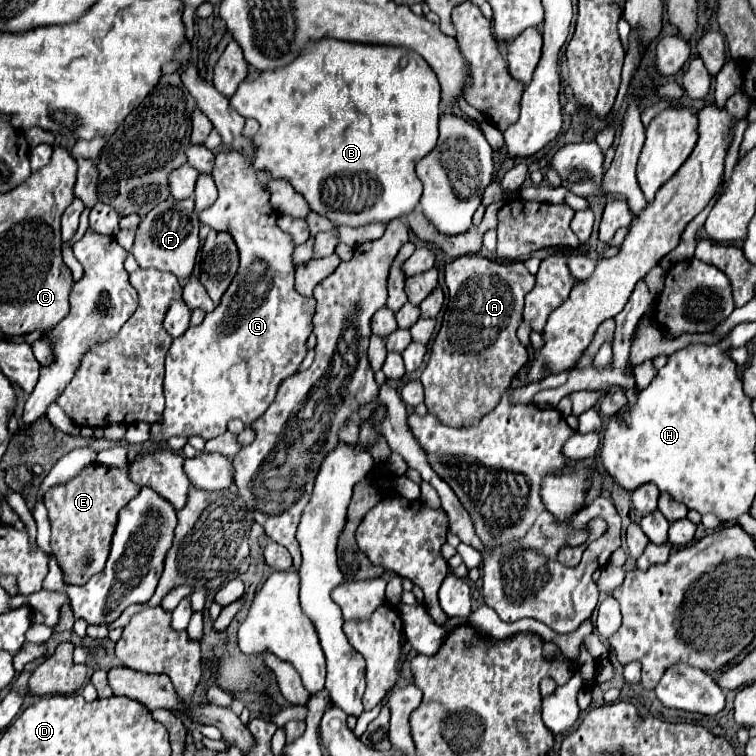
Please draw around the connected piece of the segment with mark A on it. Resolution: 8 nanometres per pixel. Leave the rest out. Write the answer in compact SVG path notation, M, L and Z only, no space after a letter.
M463 255L445 267L445 283L449 289L449 303L443 315L443 325L433 341L427 367L421 373L425 389L427 411L433 413L445 425L473 425L477 417L483 417L497 405L501 393L511 385L513 375L529 361L525 345L517 339L517 327L523 321L523 299L533 289L535 277L525 269L521 261L495 263L487 257Z

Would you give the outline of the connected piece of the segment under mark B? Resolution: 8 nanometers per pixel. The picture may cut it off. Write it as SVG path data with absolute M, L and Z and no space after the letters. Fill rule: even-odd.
M319 39L311 41L301 49L301 55L277 69L259 71L259 77L249 77L239 85L235 91L231 103L243 117L253 117L259 123L259 131L253 137L253 169L267 171L273 179L285 179L293 185L297 193L303 195L311 211L327 217L333 225L349 225L349 227L361 227L365 223L389 223L395 217L407 215L415 209L415 205L421 199L423 185L415 177L415 163L433 151L437 141L437 123L439 123L439 101L441 101L441 87L437 81L437 75L427 69L427 63L407 47L393 47L393 45L365 45L365 43L349 43L349 41L337 41L337 39Z

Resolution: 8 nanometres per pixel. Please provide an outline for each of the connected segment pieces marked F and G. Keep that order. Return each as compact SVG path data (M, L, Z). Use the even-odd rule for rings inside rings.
M167 199L161 201L155 209L151 209L139 223L135 233L133 255L139 267L153 267L159 271L169 271L179 279L185 279L193 273L195 257L199 251L199 221L193 207L193 199Z
M221 149L215 155L215 167L213 167L211 175L213 175L215 185L219 189L219 197L217 197L217 201L211 207L207 207L207 209L203 209L199 213L199 221L205 223L205 225L209 225L213 231L225 231L225 233L229 233L233 237L233 241L235 241L235 245L239 249L239 269L237 269L235 279L231 281L229 289L225 291L225 297L221 299L221 303L211 313L205 315L205 319L203 319L201 325L189 327L181 337L177 337L173 341L169 353L167 353L167 359L165 359L165 399L167 399L167 407L165 407L165 413L163 413L163 421L157 423L157 425L151 425L151 439L157 441L157 443L163 443L163 441L167 441L173 435L183 435L183 437L199 435L203 439L213 439L213 437L217 437L217 435L221 435L221 433L227 431L227 423L233 417L239 417L245 425L251 425L271 405L271 401L273 401L273 397L277 393L279 383L299 371L299 365L301 365L301 361L305 359L305 353L307 353L307 337L313 331L311 319L313 319L313 313L315 313L315 299L313 297L301 297L295 291L295 287L293 287L293 273L295 273L293 249L295 249L295 243L293 243L291 235L283 233L277 227L277 223L275 223L277 221L277 213L273 211L273 207L269 203L269 189L267 189L267 185L257 179L257 175L253 173L253 169L247 165L247 159L239 151L233 151L233 149Z

